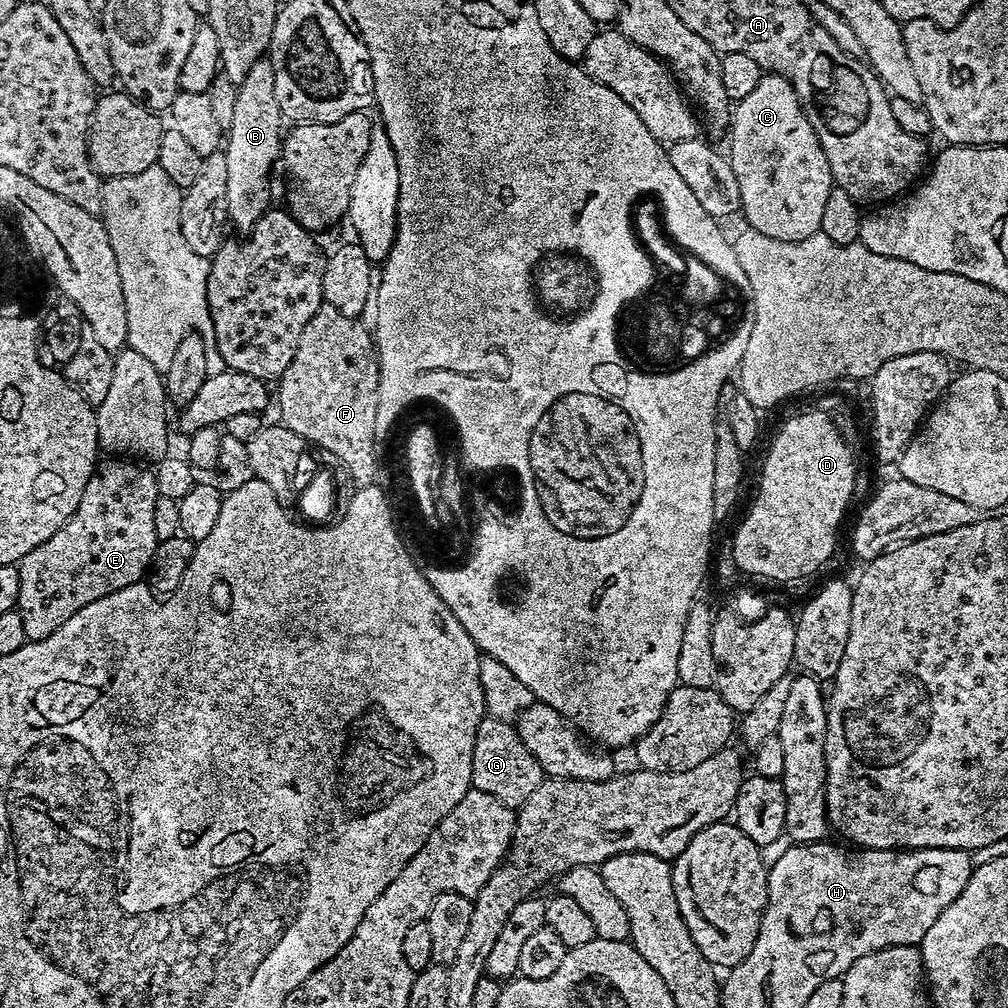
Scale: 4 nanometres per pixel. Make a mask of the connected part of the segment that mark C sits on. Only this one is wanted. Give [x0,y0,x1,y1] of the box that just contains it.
[730,74,834,242]

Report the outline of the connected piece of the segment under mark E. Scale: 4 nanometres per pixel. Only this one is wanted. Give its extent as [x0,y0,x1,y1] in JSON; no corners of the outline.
[16,458,160,641]

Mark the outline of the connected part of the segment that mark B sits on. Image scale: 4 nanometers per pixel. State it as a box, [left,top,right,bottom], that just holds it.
[222,58,285,234]

